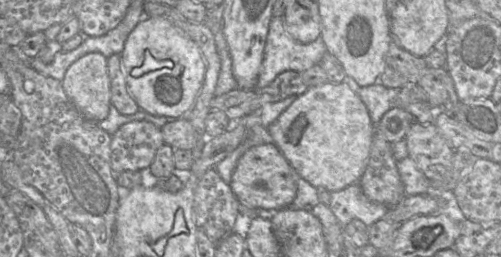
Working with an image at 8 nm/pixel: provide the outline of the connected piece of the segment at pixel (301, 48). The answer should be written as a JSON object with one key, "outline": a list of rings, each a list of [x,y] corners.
{"outline":[[[271,17],[256,87],[267,86],[284,71],[309,69],[317,65],[326,52],[321,35],[313,42],[300,43],[287,32],[283,17]]]}

